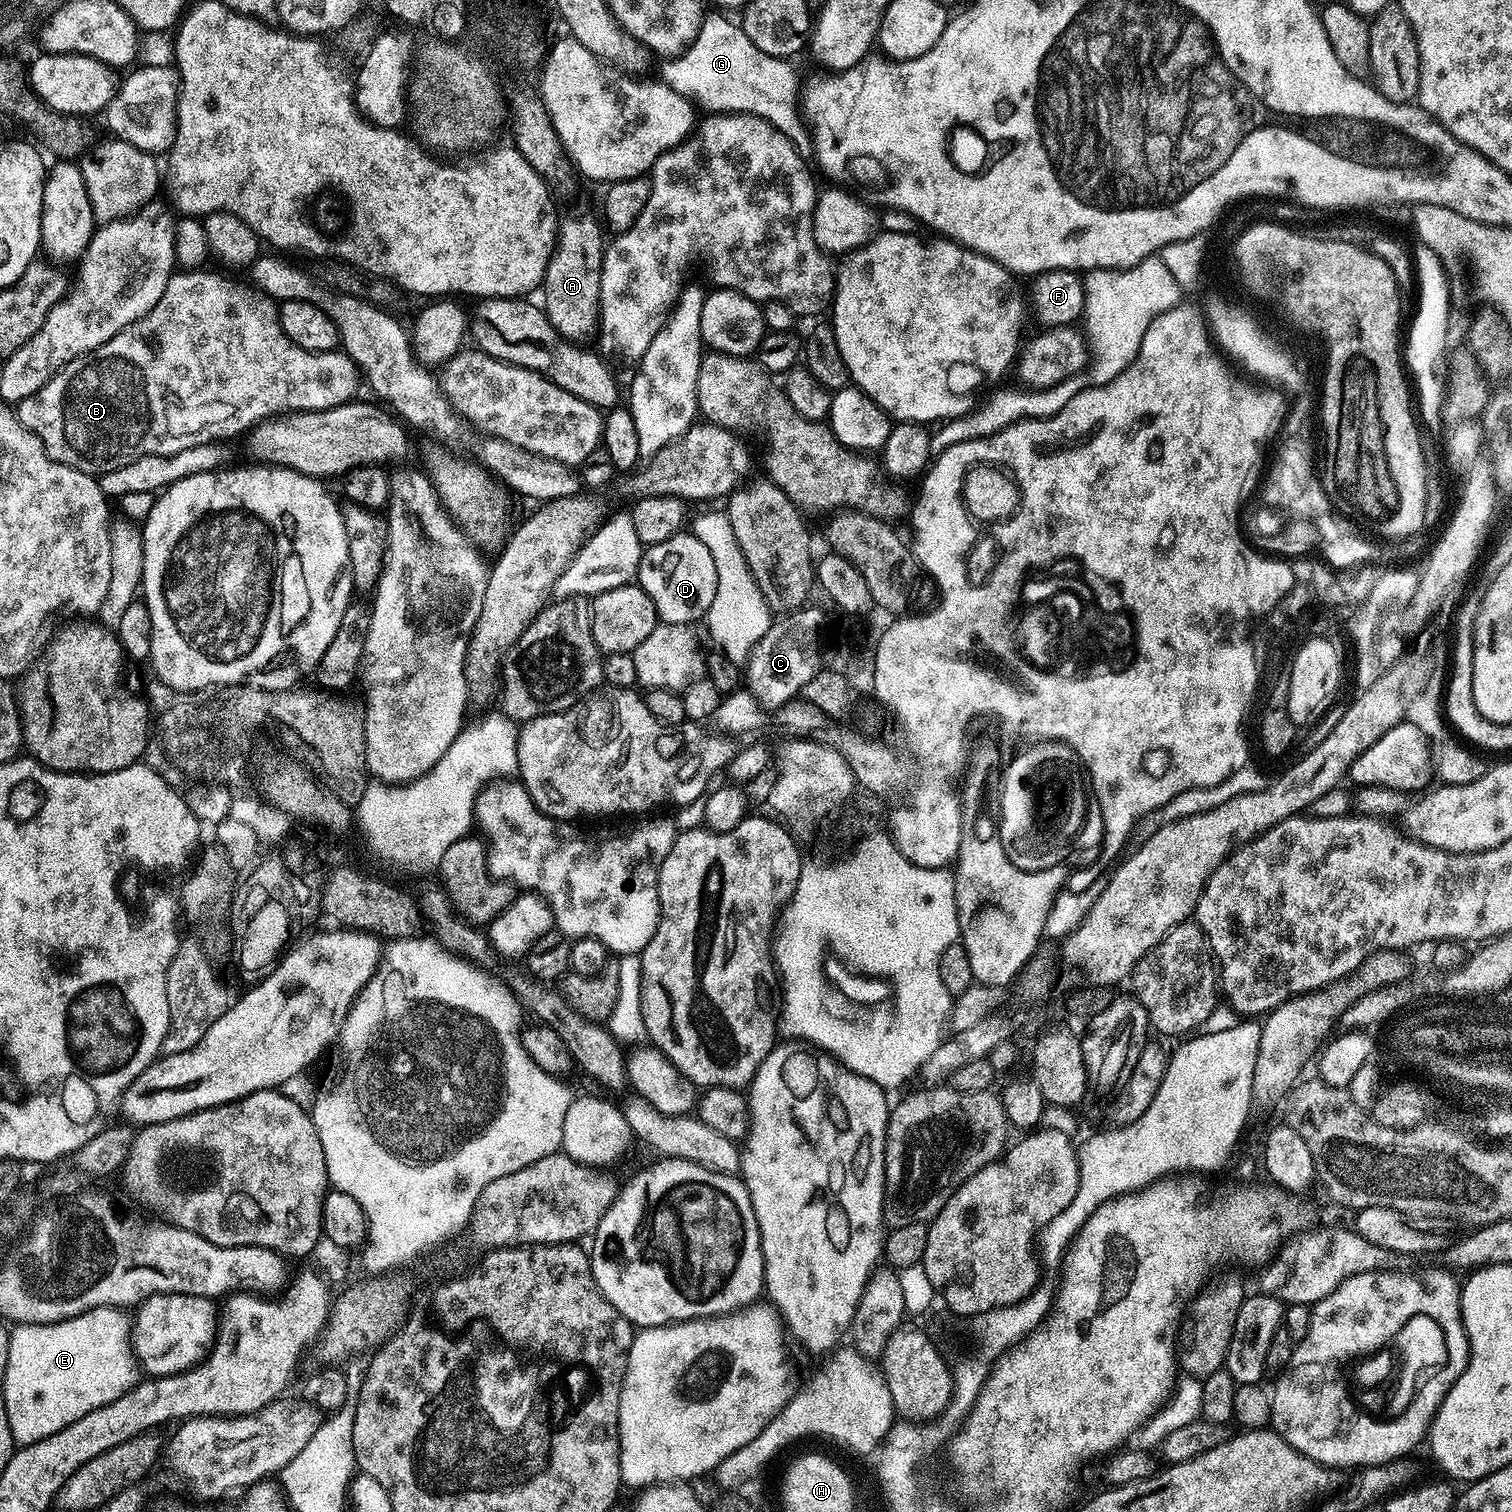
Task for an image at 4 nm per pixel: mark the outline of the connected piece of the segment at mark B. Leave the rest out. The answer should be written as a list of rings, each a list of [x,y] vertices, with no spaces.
[[[180,270],[172,275],[166,282],[166,290],[162,290],[162,298],[154,302],[151,310],[142,318],[138,318],[130,326],[126,326],[110,342],[98,346],[92,352],[87,352],[77,360],[71,360],[64,369],[56,372],[34,394],[19,401],[14,415],[24,427],[29,428],[40,439],[42,446],[47,450],[49,458],[62,462],[74,470],[82,470],[86,474],[100,477],[104,472],[118,470],[127,466],[143,455],[172,456],[187,447],[196,447],[199,444],[223,442],[227,436],[236,436],[247,433],[249,429],[262,420],[275,418],[290,412],[321,412],[339,404],[349,403],[356,392],[356,387],[362,384],[362,373],[351,356],[343,350],[335,352],[307,352],[302,350],[286,334],[280,325],[280,309],[277,301],[267,293],[251,283],[239,284],[236,280],[227,280],[216,272],[209,270]]]

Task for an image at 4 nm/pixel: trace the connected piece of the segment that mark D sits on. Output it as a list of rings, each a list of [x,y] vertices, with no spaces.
[[[681,530],[664,542],[649,544],[641,551],[638,583],[654,602],[657,617],[663,623],[695,625],[696,620],[703,621],[707,617],[710,602],[714,602],[718,574],[714,570],[714,558],[710,558],[710,550],[706,550],[706,546],[702,546],[702,542],[691,531]]]

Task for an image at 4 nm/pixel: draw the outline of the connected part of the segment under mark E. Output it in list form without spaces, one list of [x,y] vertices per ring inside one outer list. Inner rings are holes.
[[[91,1308],[57,1324],[17,1324],[8,1337],[6,1374],[2,1378],[6,1402],[6,1418],[17,1445],[33,1444],[50,1434],[58,1434],[70,1422],[78,1422],[82,1414],[98,1410],[126,1394],[138,1383],[138,1361],[132,1351],[132,1324],[119,1308]]]

